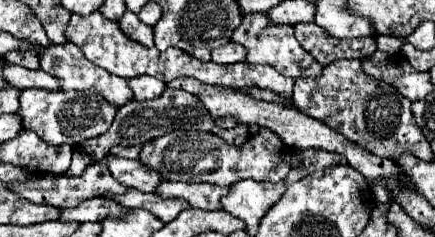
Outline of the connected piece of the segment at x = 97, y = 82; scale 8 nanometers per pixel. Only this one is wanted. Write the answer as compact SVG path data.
M71 42L63 44L63 46L49 46L47 54L41 54L39 60L41 60L41 70L45 70L45 72L49 72L49 74L53 74L53 76L57 76L61 80L63 90L89 90L89 92L101 94L115 108L121 108L121 106L125 106L127 102L133 100L133 92L127 86L127 78L119 78L119 76L109 74L107 70L95 66Z

